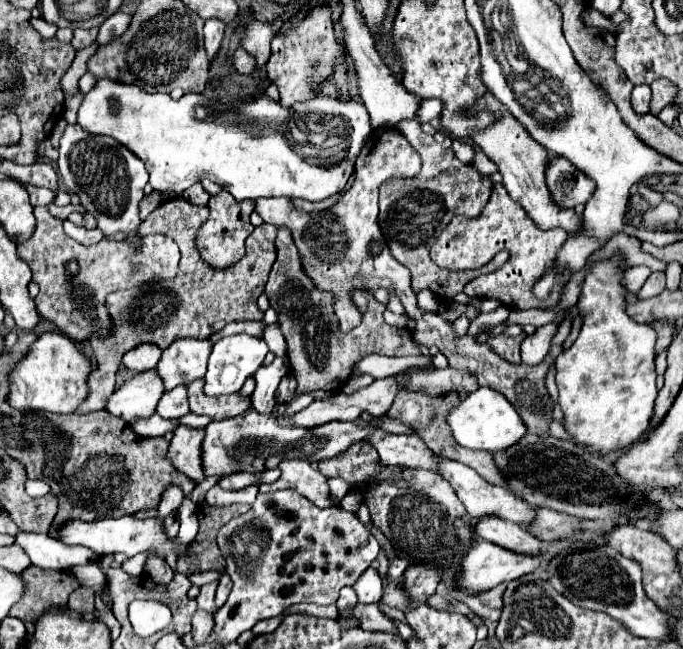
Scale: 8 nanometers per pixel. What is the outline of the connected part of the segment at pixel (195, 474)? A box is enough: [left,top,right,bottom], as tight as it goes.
[170,425,204,481]

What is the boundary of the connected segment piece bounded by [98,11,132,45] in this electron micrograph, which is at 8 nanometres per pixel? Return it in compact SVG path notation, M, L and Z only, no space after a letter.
M118 11L118 13L114 13L112 17L108 17L108 19L100 25L98 43L104 45L104 43L120 37L120 35L126 31L126 27L130 25L130 21L132 21L132 13L124 13L124 11Z

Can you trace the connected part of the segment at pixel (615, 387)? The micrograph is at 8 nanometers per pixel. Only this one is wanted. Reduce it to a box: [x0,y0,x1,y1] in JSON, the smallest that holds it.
[556,255,658,453]

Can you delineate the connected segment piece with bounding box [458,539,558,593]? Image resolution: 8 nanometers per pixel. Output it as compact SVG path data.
M478 541L468 553L466 553L466 559L462 559L462 571L458 571L458 587L462 587L462 591L468 591L468 593L482 593L482 591L488 591L500 583L506 583L506 581L514 581L522 575L528 575L532 573L534 569L538 569L542 563L550 561L558 549L556 549L558 543L544 543L542 547L546 549L542 555L536 555L536 557L530 557L530 555L516 555L512 551L506 551L490 541Z

